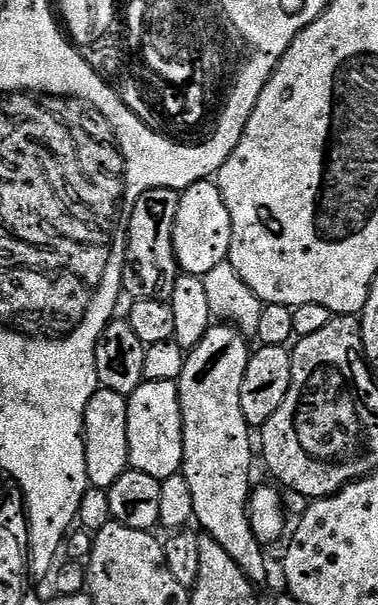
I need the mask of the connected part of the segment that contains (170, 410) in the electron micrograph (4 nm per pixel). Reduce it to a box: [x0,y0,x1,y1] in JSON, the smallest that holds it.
[127,381,183,480]

